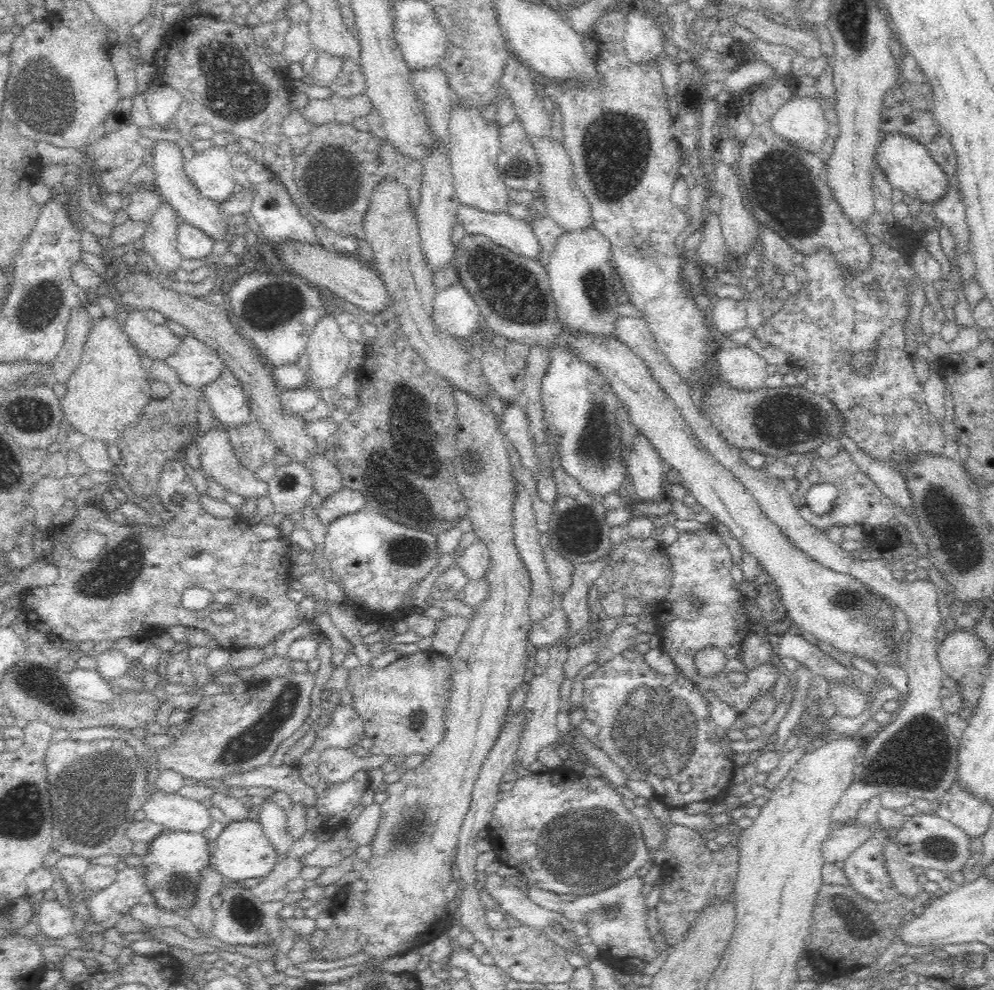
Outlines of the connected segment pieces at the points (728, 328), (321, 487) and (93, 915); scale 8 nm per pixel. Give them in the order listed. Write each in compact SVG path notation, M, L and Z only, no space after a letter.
M722 296L720 299L713 301L711 307L712 324L718 332L733 333L747 326L743 299Z
M324 454L316 455L307 465L311 469L319 501L328 500L329 496L345 488L340 471Z
M144 865L128 866L121 871L117 871L117 877L114 884L97 892L91 899L88 900L89 915L91 921L85 924L86 935L88 933L98 934L100 928L114 927L121 919L121 916L129 914L129 910L134 904L148 899L146 886L146 867Z

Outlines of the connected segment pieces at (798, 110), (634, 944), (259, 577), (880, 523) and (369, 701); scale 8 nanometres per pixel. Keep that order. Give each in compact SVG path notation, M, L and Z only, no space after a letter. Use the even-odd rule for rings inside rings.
M815 98L790 99L772 120L772 126L778 136L790 140L802 150L815 152L822 148L828 132L828 122L824 109Z
M637 874L628 880L616 883L609 889L586 896L576 897L573 901L565 901L554 892L530 887L526 891L529 899L546 910L564 914L572 922L582 922L590 926L590 940L598 947L598 957L610 965L616 972L627 973L641 970L655 958L660 951L654 942L654 936L648 928L648 911L646 895L648 886L644 877Z
M180 460L168 461L166 463L168 466L168 472L164 472L164 486L160 488L160 498L166 494L166 500L164 500L164 508L168 509L170 512L174 513L174 518L169 523L161 523L158 526L149 526L149 525L119 525L116 524L113 520L110 520L110 517L107 513L104 513L103 510L99 510L96 506L92 504L85 504L77 513L77 515L68 523L67 525L56 526L51 533L49 533L52 544L54 545L54 560L55 565L59 570L59 577L56 579L54 584L48 585L45 587L35 587L32 589L24 590L22 595L23 602L23 610L27 615L28 619L32 624L32 628L35 630L44 633L49 637L49 639L61 639L69 644L73 643L73 649L69 650L69 658L72 658L76 662L80 659L81 655L78 652L78 647L80 644L84 644L84 642L94 642L104 640L104 638L118 640L123 638L130 637L139 637L142 634L154 634L154 632L158 631L157 635L161 632L165 632L170 626L174 626L176 624L180 624L180 626L186 626L191 630L200 630L204 631L208 636L214 637L217 640L218 646L222 649L231 649L231 648L243 648L252 646L264 646L270 642L270 640L274 640L274 637L278 637L281 633L284 633L287 630L292 630L292 628L296 628L300 621L298 621L298 605L294 603L288 597L288 585L291 581L290 569L292 567L292 563L289 560L289 552L294 548L294 545L291 542L290 534L284 534L280 531L277 537L263 540L258 535L250 529L248 526L247 520L241 519L231 519L226 517L215 517L212 514L208 513L203 507L202 503L199 501L199 494L196 491L196 487L192 485L188 474L184 471L184 464L180 462ZM180 495L182 501L180 504L173 503L173 497ZM93 530L96 532L102 533L107 538L106 548L93 560L90 562L82 562L78 560L73 552L71 551L72 540L78 536L78 533L82 531ZM189 588L205 588L211 593L220 592L220 590L228 590L228 588L233 588L237 590L241 594L241 600L231 604L230 606L224 606L222 604L215 604L214 602L204 608L204 610L194 611L194 610L186 610L182 606L181 598L182 593ZM229 609L235 613L235 620L233 623L228 623L227 625L218 626L215 623L212 623L212 620L209 619L210 612L214 610L226 610Z
M844 449L829 459L822 459L821 457L816 459L811 464L807 477L799 483L797 492L794 492L791 498L802 518L820 531L832 526L841 527L843 530L847 526L860 526L865 540L871 539L874 548L888 551L893 550L899 544L894 527L894 511L898 506L886 497L864 473L860 472L850 454ZM824 483L833 484L837 488L837 500L834 502L834 508L828 514L818 516L809 508L806 496L813 486Z
M432 648L401 656L381 670L372 669L370 664L363 667L359 664L349 672L349 678L345 682L348 682L354 699L352 708L364 724L365 736L372 741L374 747L382 751L381 755L397 761L412 758L413 755L424 755L428 758L434 748L438 748L446 738L446 716L454 690L452 668L449 659Z

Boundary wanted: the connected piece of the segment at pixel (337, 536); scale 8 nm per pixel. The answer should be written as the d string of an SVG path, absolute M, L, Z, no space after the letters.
M373 511L356 512L334 519L327 525L323 555L332 572L338 575L339 584L346 596L343 604L356 609L364 622L378 622L383 627L391 627L398 620L405 620L410 613L421 611L414 605L418 584L439 565L439 560L444 555L438 550L436 534L398 524Z

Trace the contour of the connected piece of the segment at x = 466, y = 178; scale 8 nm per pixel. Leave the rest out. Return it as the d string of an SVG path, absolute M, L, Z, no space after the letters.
M452 95L448 110L448 148L454 190L461 205L481 212L506 212L510 202L509 190L497 169L499 129L495 121L482 117L480 107L472 107L463 102L463 97Z

